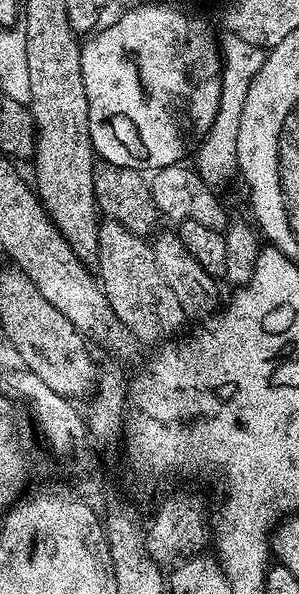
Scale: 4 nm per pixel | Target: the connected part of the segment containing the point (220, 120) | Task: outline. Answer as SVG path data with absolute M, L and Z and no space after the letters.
M224 32L220 38L220 60L222 67L221 93L218 95L218 109L214 116L213 127L199 143L195 156L197 163L195 170L206 185L214 189L221 188L232 175L238 172L238 161L236 159L237 137L235 129L240 125L241 113L244 111L245 98L248 95L252 79L260 73L264 66L266 52L264 48L253 45L241 37Z

